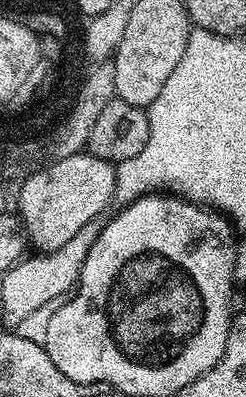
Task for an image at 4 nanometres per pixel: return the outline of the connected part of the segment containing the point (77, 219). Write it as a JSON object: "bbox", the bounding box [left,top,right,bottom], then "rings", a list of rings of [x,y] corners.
{"bbox":[23,153,115,247],"rings":[[[80,153],[75,156],[65,157],[61,165],[54,167],[54,170],[47,171],[47,174],[35,176],[27,184],[24,192],[24,215],[23,226],[31,247],[58,247],[64,240],[70,239],[71,235],[83,223],[89,225],[96,222],[107,205],[111,205],[115,198],[115,167],[108,159],[102,159],[90,153]]]}

